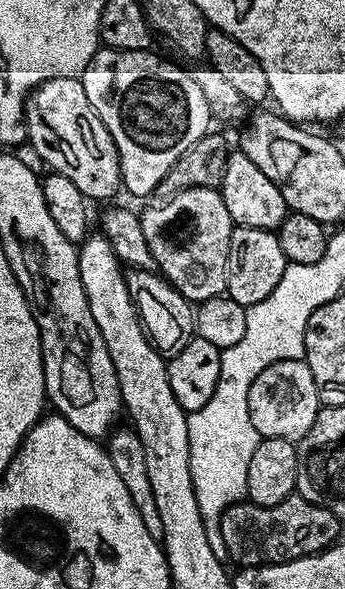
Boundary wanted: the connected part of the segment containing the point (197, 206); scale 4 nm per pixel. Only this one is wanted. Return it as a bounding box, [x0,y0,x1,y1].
[140,188,234,304]

